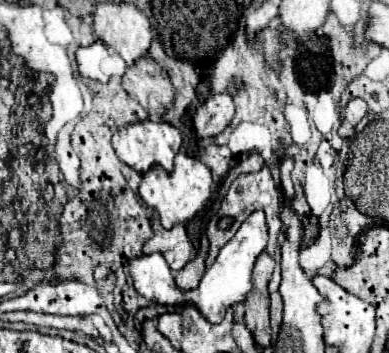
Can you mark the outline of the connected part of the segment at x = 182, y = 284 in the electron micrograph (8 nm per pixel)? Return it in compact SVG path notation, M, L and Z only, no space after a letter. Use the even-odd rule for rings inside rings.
M195 258L183 270L177 272L175 280L179 288L197 288L203 272L205 272L205 258Z

